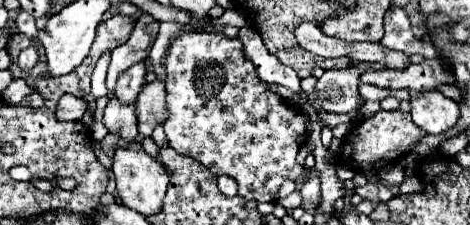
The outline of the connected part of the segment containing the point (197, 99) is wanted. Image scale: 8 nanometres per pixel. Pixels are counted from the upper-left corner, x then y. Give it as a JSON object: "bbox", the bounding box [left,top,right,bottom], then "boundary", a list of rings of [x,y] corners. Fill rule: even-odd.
{"bbox":[164,31,308,203],"boundary":[[[206,31],[180,33],[168,47],[166,71],[166,101],[170,117],[164,123],[164,131],[170,147],[182,155],[194,157],[214,175],[232,177],[238,183],[238,195],[258,203],[274,203],[278,199],[278,189],[286,179],[298,181],[304,175],[306,169],[304,165],[298,165],[296,155],[306,143],[308,119],[296,103],[284,101],[256,75],[254,65],[244,55],[240,39]]]}

